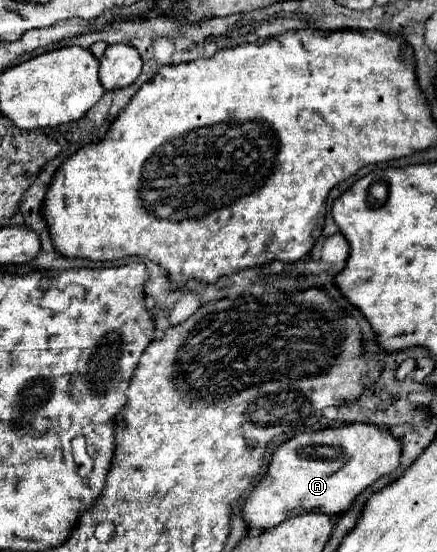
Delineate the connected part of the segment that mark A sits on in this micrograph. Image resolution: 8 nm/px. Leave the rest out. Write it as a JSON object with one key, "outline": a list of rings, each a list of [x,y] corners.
{"outline":[[[354,422],[294,436],[274,452],[266,476],[244,504],[244,520],[250,528],[270,530],[302,512],[344,514],[362,490],[398,468],[400,454],[400,440],[376,424]]]}

